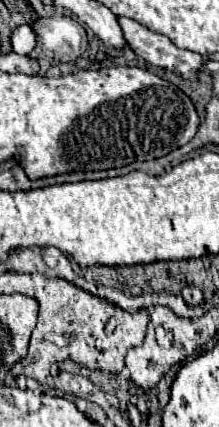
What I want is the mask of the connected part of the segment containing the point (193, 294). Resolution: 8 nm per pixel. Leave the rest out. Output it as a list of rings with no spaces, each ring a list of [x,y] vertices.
[[[187,286],[187,288],[183,288],[181,296],[183,296],[183,300],[185,300],[185,304],[187,304],[189,308],[201,304],[201,300],[203,300],[203,294],[201,294],[199,288],[195,288],[195,286]]]

